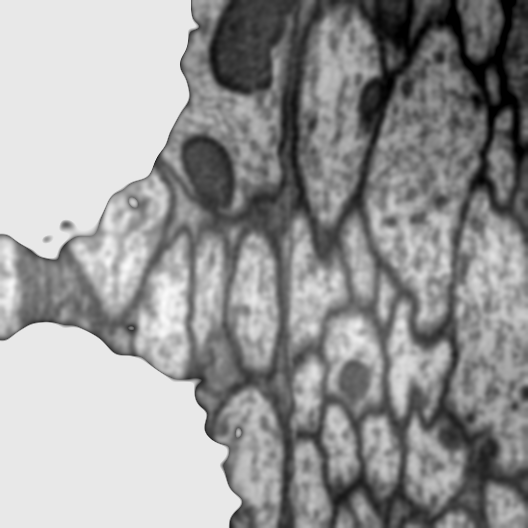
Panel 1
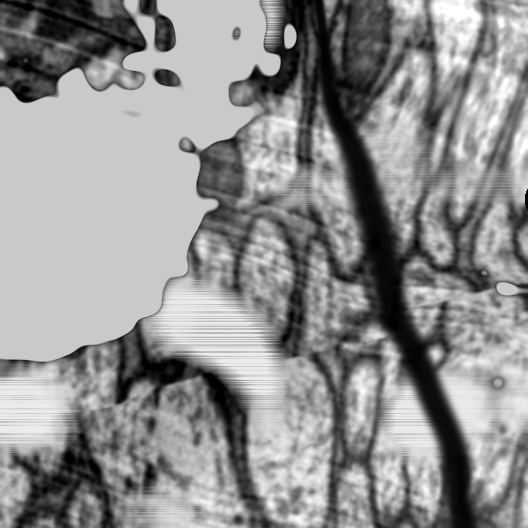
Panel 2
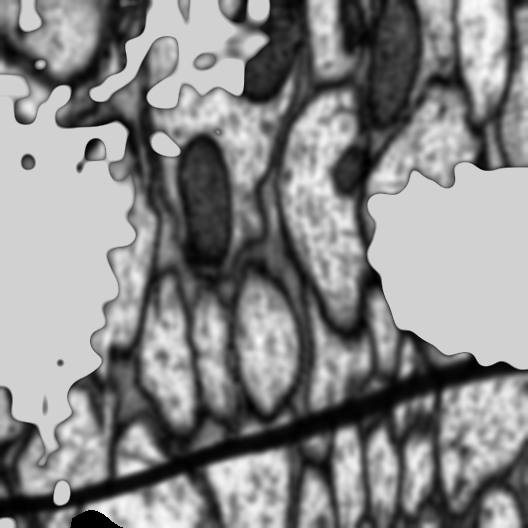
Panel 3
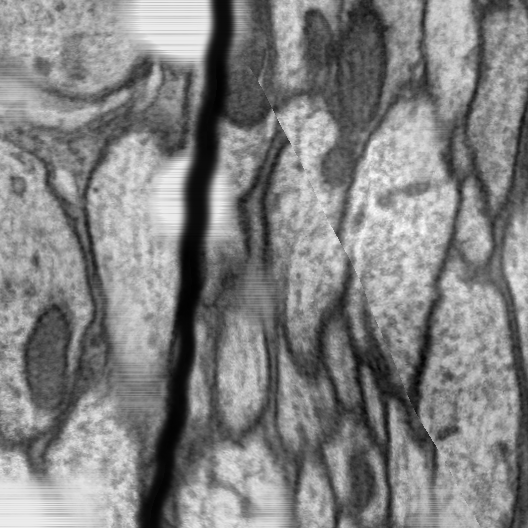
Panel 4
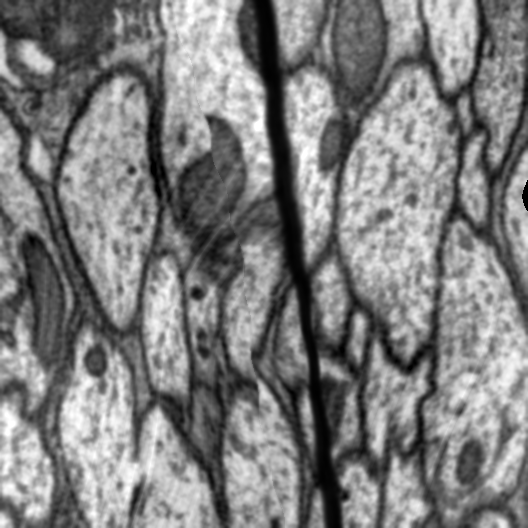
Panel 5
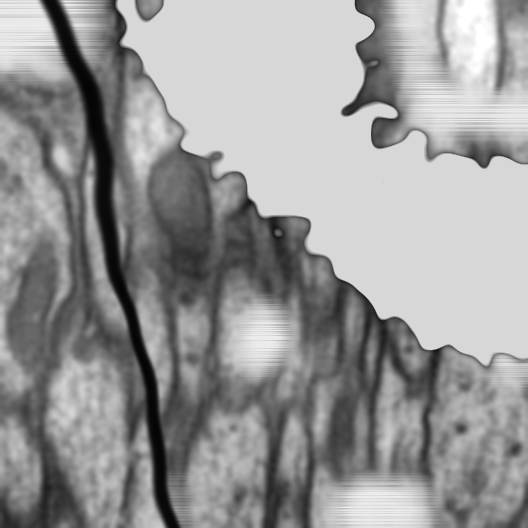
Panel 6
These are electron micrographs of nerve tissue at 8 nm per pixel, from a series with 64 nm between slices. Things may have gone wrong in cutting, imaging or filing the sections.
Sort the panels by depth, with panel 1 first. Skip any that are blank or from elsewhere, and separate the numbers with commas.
1, 2, 5, 6, 3, 4

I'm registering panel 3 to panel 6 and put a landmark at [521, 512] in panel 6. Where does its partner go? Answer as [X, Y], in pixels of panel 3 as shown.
[520, 449]

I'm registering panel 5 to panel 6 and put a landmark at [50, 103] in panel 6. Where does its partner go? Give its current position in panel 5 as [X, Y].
[36, 108]

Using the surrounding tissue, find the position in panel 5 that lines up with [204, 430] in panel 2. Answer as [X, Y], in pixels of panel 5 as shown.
[186, 457]

